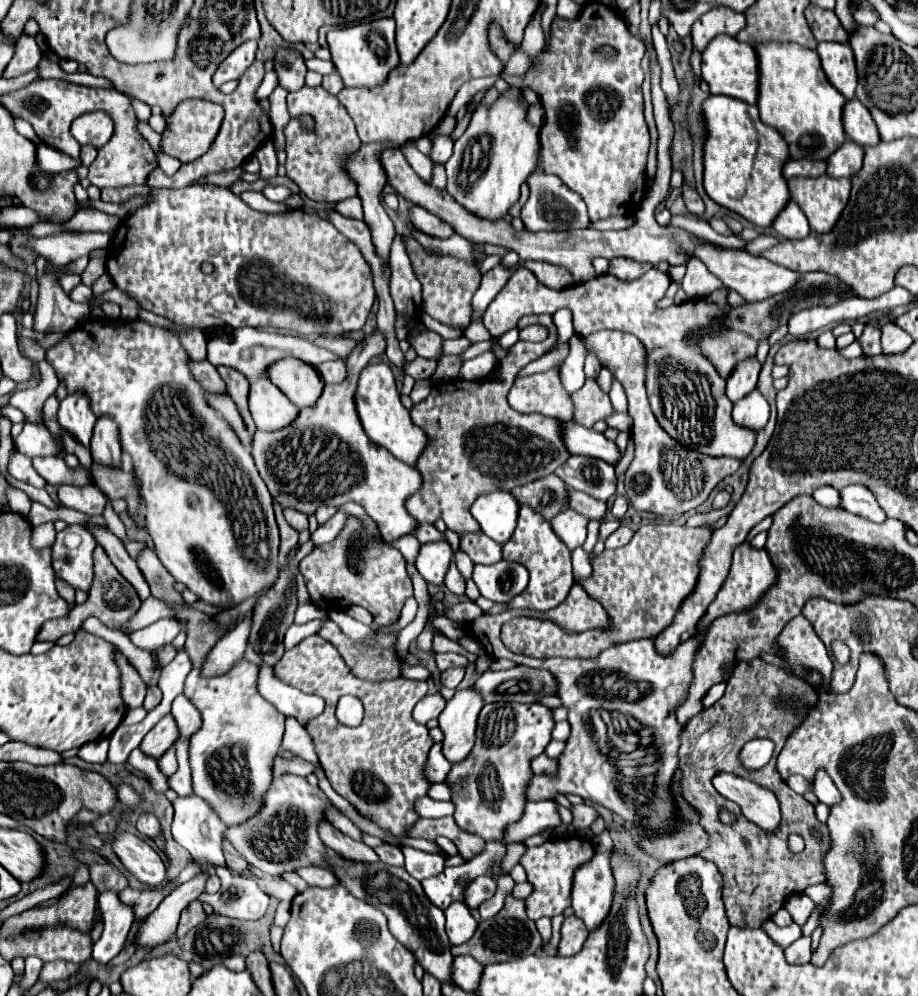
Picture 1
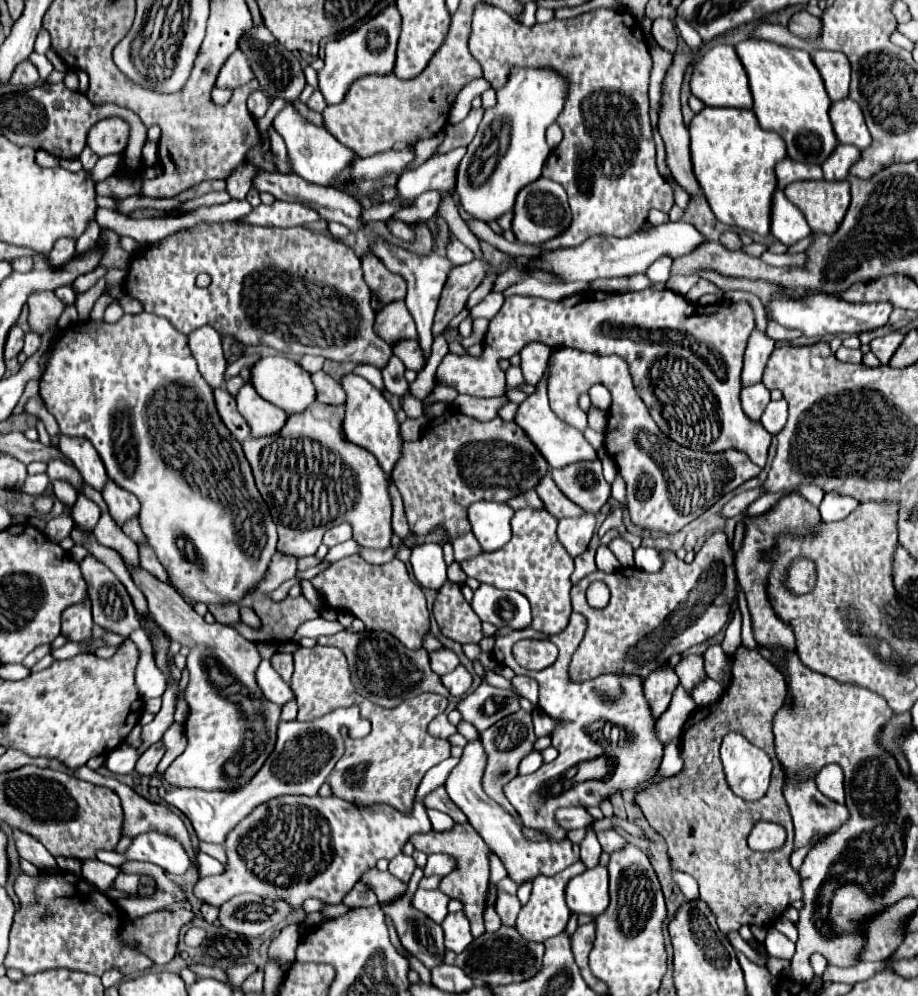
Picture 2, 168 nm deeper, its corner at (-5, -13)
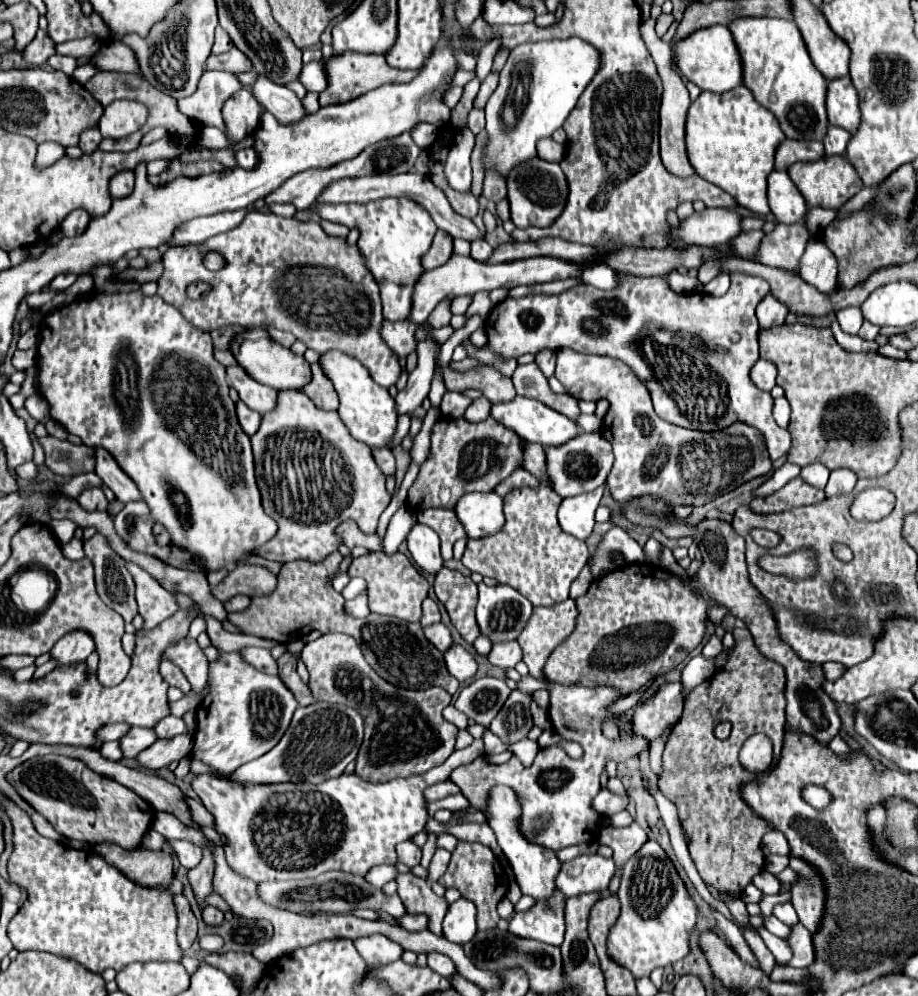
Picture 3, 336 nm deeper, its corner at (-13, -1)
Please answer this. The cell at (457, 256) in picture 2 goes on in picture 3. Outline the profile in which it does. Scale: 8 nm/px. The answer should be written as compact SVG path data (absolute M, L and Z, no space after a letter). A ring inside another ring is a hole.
M484 239L472 243L472 257L474 257L476 261L488 261L490 255L492 255L492 251L494 251L494 249L492 249L492 247L488 249L488 243L486 243Z

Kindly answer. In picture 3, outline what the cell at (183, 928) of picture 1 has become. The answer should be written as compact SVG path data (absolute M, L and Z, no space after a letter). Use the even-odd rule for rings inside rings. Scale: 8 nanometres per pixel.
M174 895L174 905L178 911L178 945L186 951L196 941L196 917L184 895Z

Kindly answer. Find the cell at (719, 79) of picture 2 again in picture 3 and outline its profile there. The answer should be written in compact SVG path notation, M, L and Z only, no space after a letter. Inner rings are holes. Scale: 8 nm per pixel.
M726 25L706 27L680 39L672 49L672 59L680 75L684 75L688 81L696 83L704 91L724 93L742 85L742 67L738 61L738 49Z

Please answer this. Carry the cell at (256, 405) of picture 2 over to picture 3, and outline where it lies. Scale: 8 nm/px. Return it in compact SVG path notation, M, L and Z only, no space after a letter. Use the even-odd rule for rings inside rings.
M230 365L226 367L226 377L230 381L230 387L238 391L240 399L254 411L258 413L266 413L270 409L274 409L276 405L276 391L268 385L262 385L258 381L254 381L252 377L248 377L248 373L244 369L240 369L240 365Z

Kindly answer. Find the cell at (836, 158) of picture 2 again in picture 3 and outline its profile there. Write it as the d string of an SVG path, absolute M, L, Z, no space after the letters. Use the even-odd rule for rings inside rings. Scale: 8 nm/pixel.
M830 125L826 131L826 139L822 143L824 143L826 155L844 155L848 141L850 141L850 133Z

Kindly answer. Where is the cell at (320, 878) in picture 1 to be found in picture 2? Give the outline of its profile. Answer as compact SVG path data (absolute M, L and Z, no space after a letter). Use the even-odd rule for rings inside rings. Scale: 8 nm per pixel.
M358 883L344 899L342 903L346 907L372 907L372 905L378 905L378 899L374 897L374 893L364 885L364 883Z

